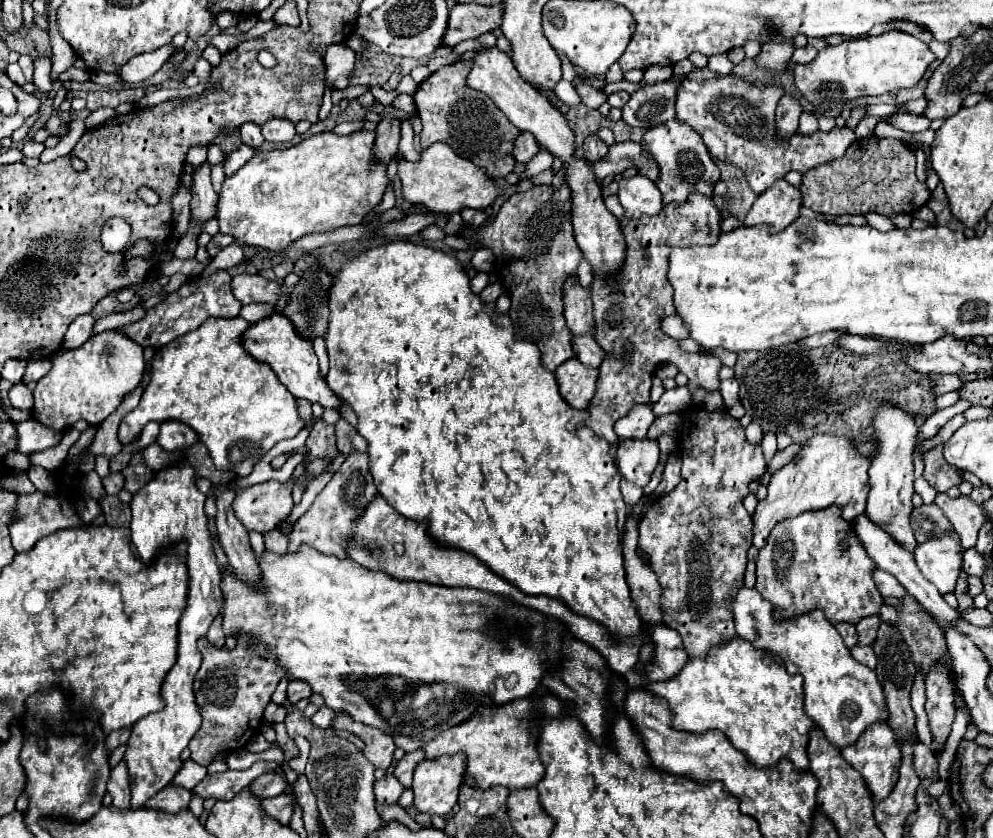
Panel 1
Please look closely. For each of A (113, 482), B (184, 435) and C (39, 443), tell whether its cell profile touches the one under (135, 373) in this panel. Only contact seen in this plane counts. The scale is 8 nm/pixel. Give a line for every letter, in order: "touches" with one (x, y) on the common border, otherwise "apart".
A: apart
B: apart
C: touches (45, 425)

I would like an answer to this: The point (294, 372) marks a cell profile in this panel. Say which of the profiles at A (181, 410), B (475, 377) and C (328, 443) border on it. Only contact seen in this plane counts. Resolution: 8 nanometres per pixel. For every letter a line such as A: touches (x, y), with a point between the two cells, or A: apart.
A: touches (264, 363)
B: touches (332, 390)
C: touches (304, 399)

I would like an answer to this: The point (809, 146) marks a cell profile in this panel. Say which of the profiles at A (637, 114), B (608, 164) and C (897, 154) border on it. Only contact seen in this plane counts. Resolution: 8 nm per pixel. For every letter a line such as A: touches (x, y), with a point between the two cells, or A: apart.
A: touches (676, 97)
B: apart
C: touches (830, 161)

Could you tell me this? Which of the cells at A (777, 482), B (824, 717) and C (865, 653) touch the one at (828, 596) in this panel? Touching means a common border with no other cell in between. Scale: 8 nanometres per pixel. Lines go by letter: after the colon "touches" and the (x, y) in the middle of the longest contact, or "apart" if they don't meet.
A: touches (800, 514)
B: touches (791, 617)
C: apart

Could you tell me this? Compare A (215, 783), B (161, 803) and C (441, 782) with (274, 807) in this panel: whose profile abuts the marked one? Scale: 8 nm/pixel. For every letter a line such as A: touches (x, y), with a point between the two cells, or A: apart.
A: apart
B: apart
C: apart

